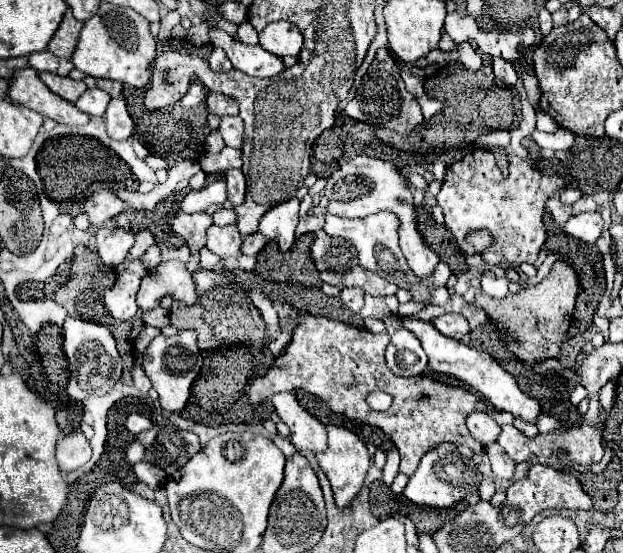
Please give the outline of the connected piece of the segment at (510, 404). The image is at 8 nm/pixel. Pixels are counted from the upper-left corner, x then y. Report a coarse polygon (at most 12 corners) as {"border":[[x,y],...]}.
{"border":[[403,319],[429,367],[453,375],[495,409],[527,423],[543,413],[489,355]]}

